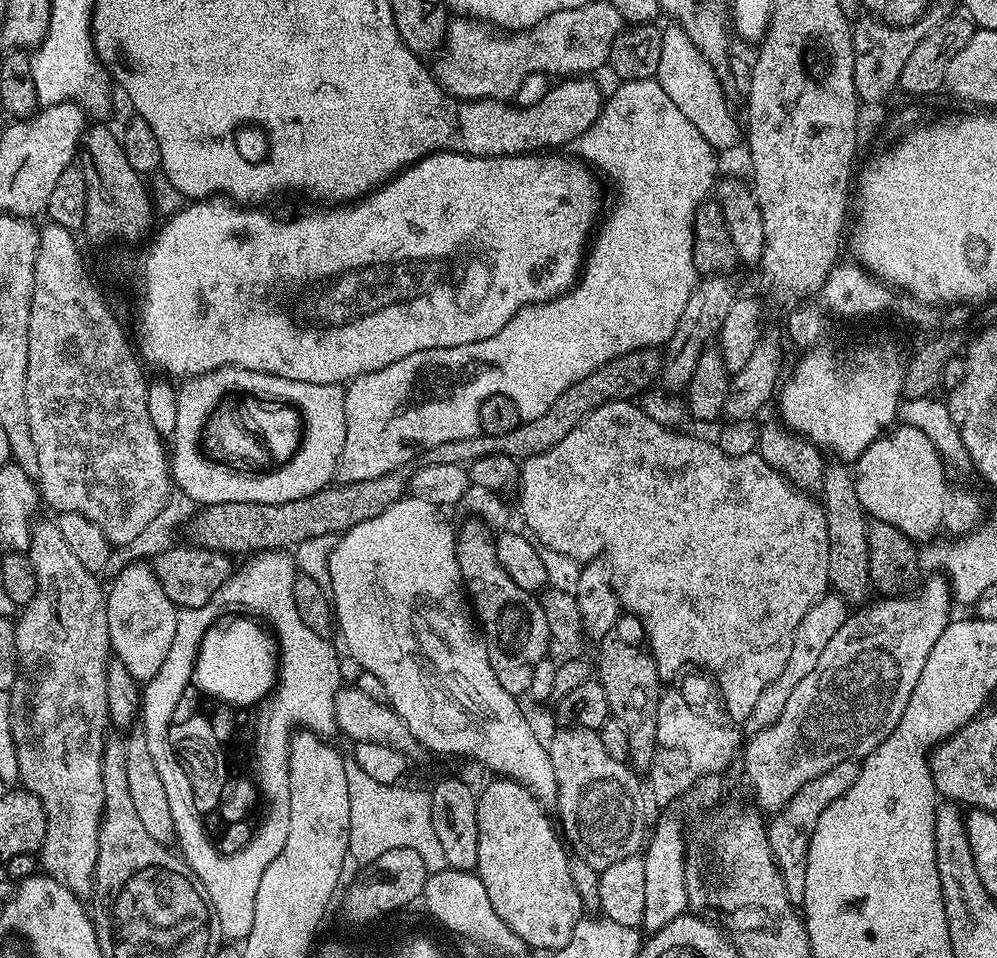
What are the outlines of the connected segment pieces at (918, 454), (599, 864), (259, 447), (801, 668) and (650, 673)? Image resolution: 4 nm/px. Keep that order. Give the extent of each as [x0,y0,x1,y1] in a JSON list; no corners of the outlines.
[[854,426,981,542],[546,728,650,874],[196,382,308,479],[746,594,850,733],[598,614,662,746]]

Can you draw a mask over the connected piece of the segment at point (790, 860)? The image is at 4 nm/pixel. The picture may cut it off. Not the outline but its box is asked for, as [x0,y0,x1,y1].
[767,770,858,905]

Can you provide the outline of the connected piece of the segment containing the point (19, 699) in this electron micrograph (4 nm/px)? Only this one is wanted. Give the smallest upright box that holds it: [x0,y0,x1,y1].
[8,519,112,898]

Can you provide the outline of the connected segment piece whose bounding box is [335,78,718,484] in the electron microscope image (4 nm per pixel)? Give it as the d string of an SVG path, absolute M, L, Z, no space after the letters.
M654 78L651 80L625 80L617 85L616 93L607 97L604 110L594 122L594 126L590 126L588 133L580 137L578 141L579 159L587 162L593 169L599 170L601 173L604 171L616 183L616 205L613 206L612 213L608 217L606 217L607 215L603 217L602 223L591 241L590 251L582 265L582 271L576 283L572 285L572 289L553 300L548 299L541 304L531 304L518 310L514 314L514 318L510 318L506 322L506 326L502 326L502 330L498 330L498 334L494 334L490 338L482 338L482 342L454 346L453 348L418 350L418 354L406 354L406 358L398 358L398 362L390 362L390 366L386 366L382 370L374 370L370 374L362 374L358 378L347 381L344 388L346 442L342 446L342 454L338 458L335 475L335 479L339 483L353 484L370 478L378 478L387 472L403 469L405 467L403 464L407 460L414 459L419 452L427 454L433 448L442 446L446 442L458 442L458 438L474 438L481 435L482 425L478 418L478 410L482 406L482 402L486 402L486 398L494 396L507 400L520 415L521 421L542 418L546 414L546 410L550 410L550 406L554 406L554 402L566 389L577 384L582 378L586 378L586 374L594 374L594 370L598 370L598 366L602 366L627 352L637 352L639 348L656 348L668 343L669 338L674 334L674 326L678 326L678 318L682 318L682 310L698 283L698 273L694 266L692 227L697 208L709 199L710 193L713 191L712 175L716 172L718 152L712 148L710 142L702 136L701 131L694 126L693 122L690 122L681 110L674 106L673 99L662 90L662 86Z

